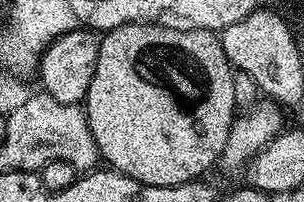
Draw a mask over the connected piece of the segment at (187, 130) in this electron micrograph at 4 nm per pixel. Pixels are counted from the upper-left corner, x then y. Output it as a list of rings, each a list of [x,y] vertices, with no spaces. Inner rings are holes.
[[[156,20],[126,22],[118,28],[107,31],[100,38],[98,68],[94,68],[94,80],[90,80],[86,99],[86,113],[99,157],[103,161],[105,158],[109,162],[107,165],[115,173],[124,174],[127,178],[133,178],[142,184],[150,184],[151,186],[177,186],[178,184],[197,181],[201,176],[204,176],[202,174],[206,173],[212,165],[215,164],[216,166],[221,161],[233,119],[238,114],[238,107],[234,100],[234,80],[232,79],[234,67],[228,61],[226,52],[222,52],[222,44],[213,31],[199,28],[179,30],[176,26],[159,26],[158,23],[159,21]]]

